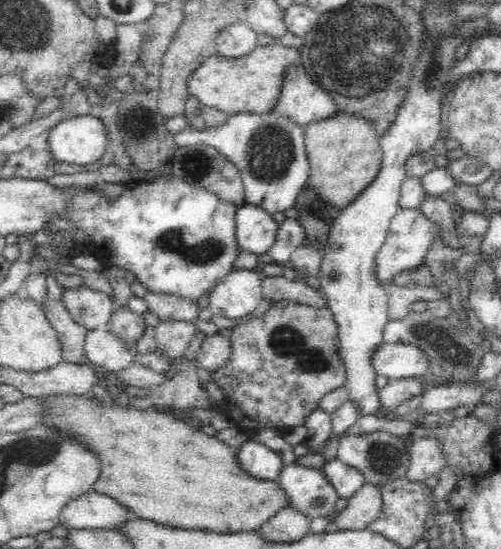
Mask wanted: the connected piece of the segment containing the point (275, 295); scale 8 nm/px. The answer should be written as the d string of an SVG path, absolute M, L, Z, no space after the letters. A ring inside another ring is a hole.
M262 276L261 287L264 298L296 302L318 309L328 308L326 296L301 281L270 280L268 276Z

